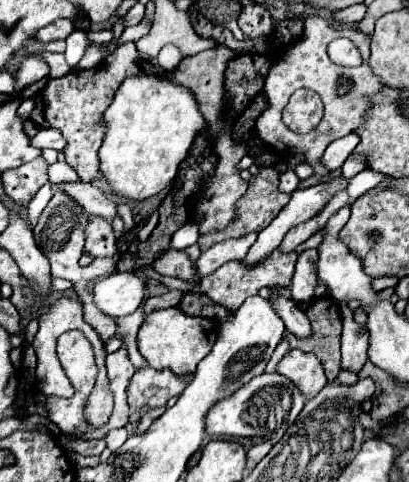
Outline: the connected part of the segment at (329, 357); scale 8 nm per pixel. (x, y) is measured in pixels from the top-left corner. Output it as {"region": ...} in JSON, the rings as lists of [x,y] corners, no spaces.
{"region":[[[326,294],[326,298],[316,298],[308,308],[308,318],[314,328],[314,336],[300,340],[288,332],[284,336],[290,340],[290,348],[300,348],[312,352],[320,358],[328,380],[334,380],[340,372],[340,336],[342,336],[342,316],[338,302]]]}

